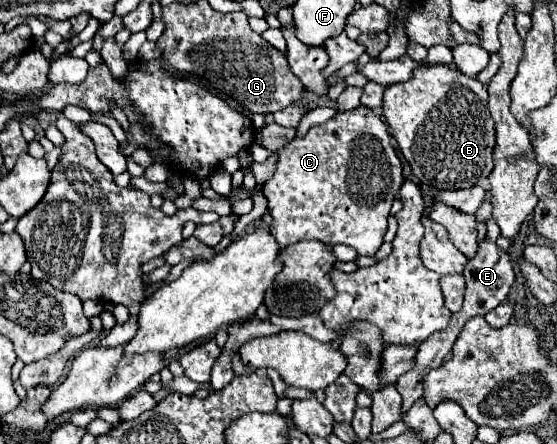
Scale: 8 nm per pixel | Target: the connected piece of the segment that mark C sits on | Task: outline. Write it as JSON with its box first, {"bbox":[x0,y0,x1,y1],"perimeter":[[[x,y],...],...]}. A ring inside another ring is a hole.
{"bbox":[263,107,403,255],"perimeter":[[[369,107],[337,113],[327,123],[313,125],[303,139],[293,139],[279,151],[279,161],[273,177],[263,185],[263,195],[269,201],[273,215],[271,235],[277,245],[287,247],[297,241],[321,241],[325,245],[349,245],[359,255],[375,255],[387,231],[387,217],[397,191],[403,185],[403,167],[393,147],[389,127]]]}

